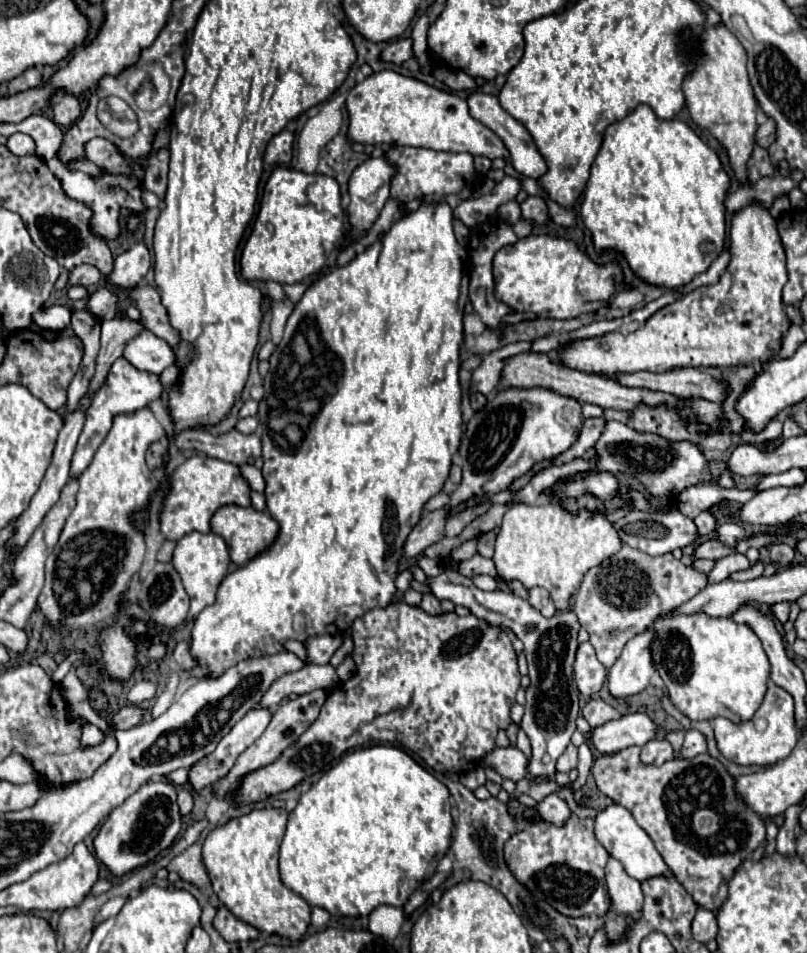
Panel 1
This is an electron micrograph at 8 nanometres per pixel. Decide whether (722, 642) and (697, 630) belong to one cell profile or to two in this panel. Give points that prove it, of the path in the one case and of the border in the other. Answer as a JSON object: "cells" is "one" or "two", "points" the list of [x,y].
{"cells":"one","points":[[702,647]]}

